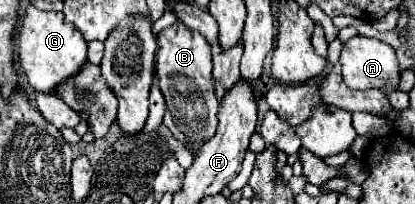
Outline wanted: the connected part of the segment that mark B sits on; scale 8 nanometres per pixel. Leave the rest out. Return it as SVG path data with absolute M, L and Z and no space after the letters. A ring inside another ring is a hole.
M180 21L158 33L156 73L160 77L160 89L166 99L166 107L174 117L174 125L194 143L202 145L216 133L218 97L212 81L212 51L200 33L190 31Z

